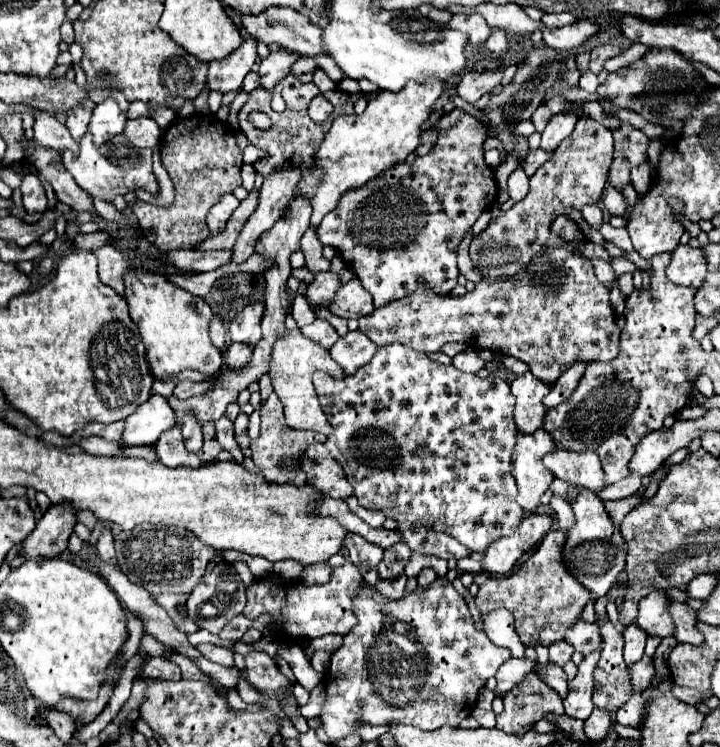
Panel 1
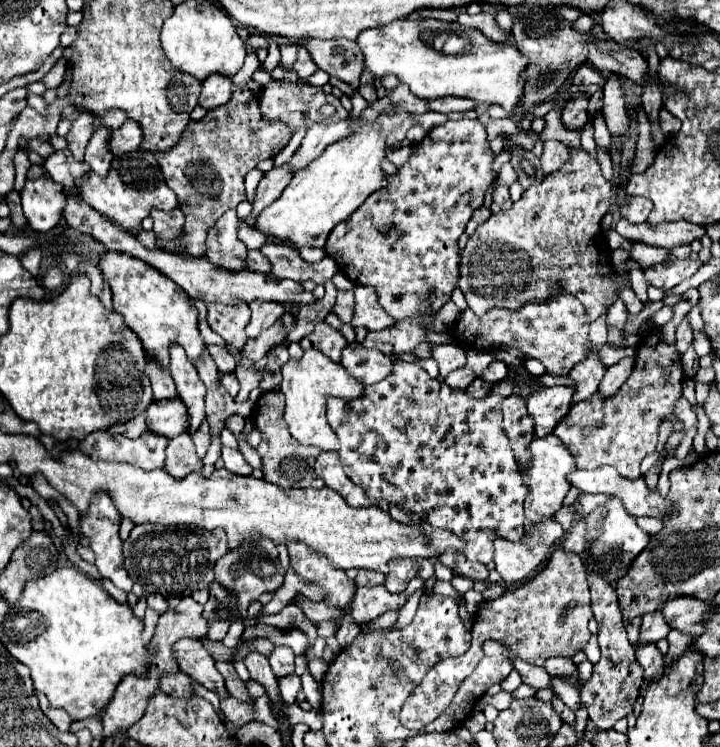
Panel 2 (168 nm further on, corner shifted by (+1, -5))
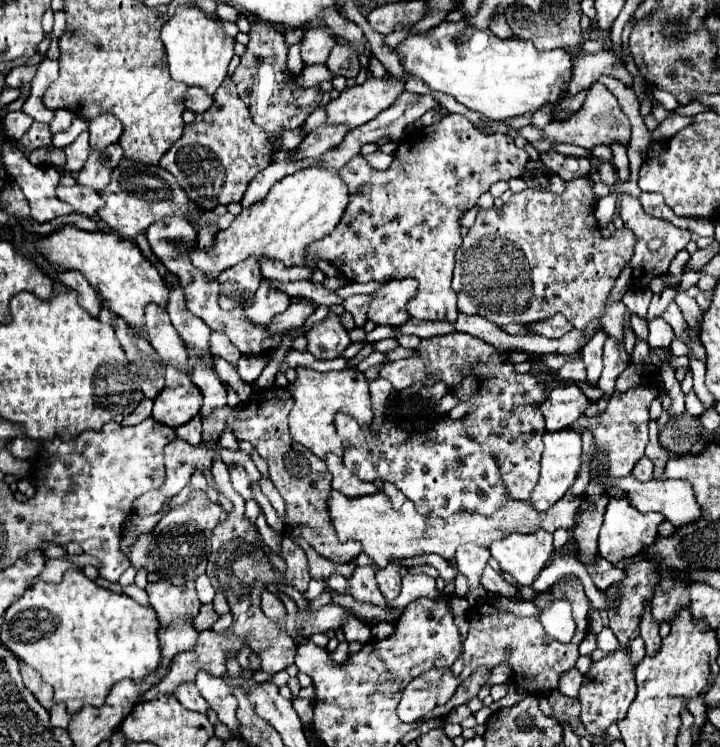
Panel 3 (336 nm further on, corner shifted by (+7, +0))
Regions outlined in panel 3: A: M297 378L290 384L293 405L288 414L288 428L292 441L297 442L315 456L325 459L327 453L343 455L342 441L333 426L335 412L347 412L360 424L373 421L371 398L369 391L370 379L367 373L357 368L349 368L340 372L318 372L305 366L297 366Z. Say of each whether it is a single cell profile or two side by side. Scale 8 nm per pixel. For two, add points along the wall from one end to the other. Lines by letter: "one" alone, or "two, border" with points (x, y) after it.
A: one

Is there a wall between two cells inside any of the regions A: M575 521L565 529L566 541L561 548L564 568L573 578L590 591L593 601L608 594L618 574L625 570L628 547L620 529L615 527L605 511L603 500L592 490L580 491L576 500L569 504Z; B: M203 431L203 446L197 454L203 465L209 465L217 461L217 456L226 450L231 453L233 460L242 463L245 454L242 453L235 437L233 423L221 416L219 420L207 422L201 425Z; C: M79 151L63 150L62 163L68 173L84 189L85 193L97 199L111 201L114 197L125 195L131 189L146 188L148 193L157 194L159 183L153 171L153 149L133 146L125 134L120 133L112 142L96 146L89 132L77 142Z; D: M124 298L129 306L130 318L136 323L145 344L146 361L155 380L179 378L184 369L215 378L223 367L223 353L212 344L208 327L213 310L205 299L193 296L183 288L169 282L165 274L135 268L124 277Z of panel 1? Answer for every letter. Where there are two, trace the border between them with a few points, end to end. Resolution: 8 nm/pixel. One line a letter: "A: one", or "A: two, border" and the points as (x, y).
A: one
B: two, border (215, 421), (215, 439), (223, 449)
C: one
D: one

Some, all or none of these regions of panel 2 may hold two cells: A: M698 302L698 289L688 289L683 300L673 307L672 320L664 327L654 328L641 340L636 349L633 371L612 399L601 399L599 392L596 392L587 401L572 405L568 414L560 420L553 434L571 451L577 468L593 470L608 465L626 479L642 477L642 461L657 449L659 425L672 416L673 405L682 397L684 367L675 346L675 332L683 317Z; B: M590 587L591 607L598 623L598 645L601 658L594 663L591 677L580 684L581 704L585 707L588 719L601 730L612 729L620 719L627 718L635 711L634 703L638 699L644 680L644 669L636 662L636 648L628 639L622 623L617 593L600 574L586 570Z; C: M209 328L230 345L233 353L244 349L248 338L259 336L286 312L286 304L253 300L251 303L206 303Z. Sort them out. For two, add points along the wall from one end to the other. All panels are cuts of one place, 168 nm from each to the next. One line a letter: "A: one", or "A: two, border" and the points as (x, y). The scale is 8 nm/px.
A: one
B: one
C: two, border (248, 304), (250, 317), (244, 327), (244, 332), (248, 337)

